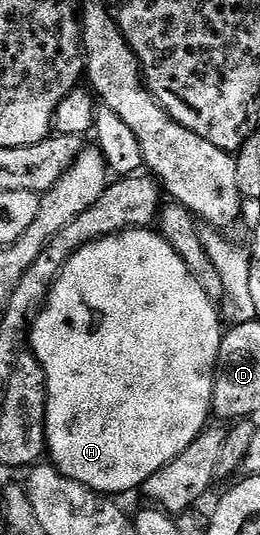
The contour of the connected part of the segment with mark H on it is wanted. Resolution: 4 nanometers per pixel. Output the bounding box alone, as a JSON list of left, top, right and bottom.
[29,229,225,497]

